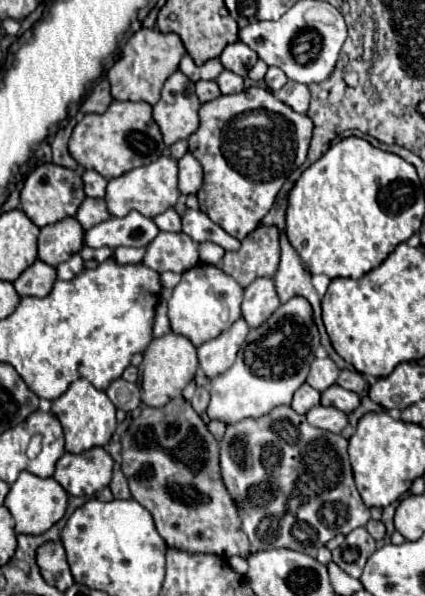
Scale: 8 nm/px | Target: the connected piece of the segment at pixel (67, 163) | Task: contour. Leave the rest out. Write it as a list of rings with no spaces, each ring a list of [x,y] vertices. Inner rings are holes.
[[[64,125],[58,129],[54,141],[52,141],[52,161],[56,165],[68,167],[68,169],[78,169],[78,163],[72,159],[72,155],[68,153],[68,139],[70,139],[70,125]]]

